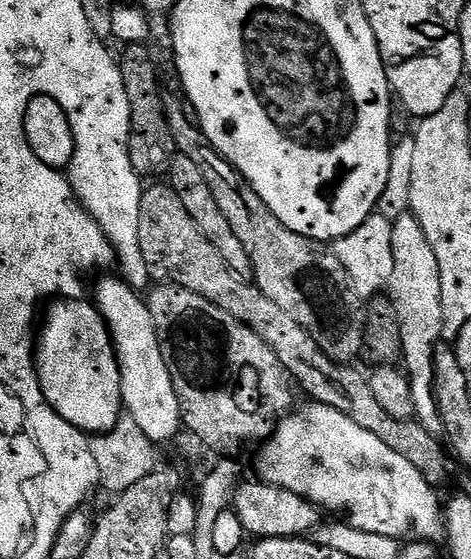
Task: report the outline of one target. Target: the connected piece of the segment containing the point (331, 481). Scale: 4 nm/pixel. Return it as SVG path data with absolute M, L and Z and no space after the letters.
M306 404L310 405L304 406L302 413L291 412L277 422L272 436L259 448L263 449L258 453L257 480L277 489L292 491L311 501L319 510L343 513L348 524L360 531L399 539L441 542L444 537L444 509L441 504L438 506L435 486L420 471L416 471L404 455L396 455L388 443L376 439L372 431L364 431L360 423L352 423L348 415L327 405Z

